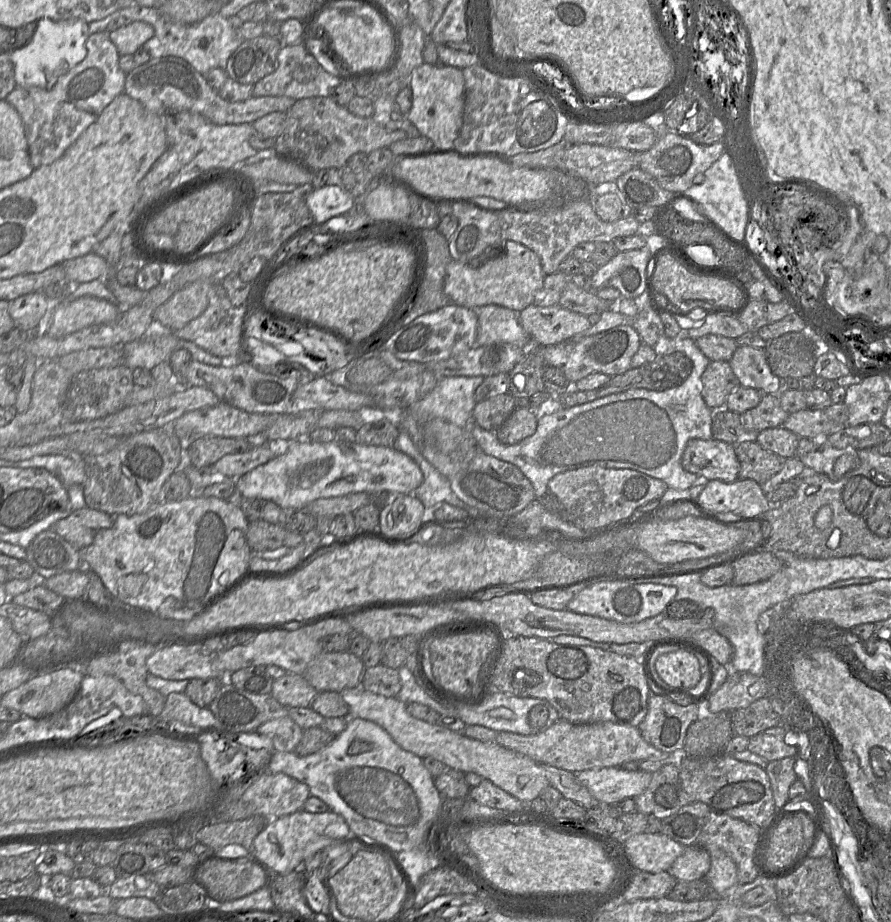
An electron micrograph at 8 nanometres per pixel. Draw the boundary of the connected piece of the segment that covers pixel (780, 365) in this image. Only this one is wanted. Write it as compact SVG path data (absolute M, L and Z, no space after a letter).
M786 333L767 341L764 352L772 373L780 379L801 379L814 374L815 344L802 333Z

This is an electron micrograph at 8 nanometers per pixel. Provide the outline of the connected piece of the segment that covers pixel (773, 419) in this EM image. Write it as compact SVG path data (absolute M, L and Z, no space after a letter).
M762 395L755 408L741 414L746 437L755 437L765 429L781 427L788 415L781 407L778 395Z

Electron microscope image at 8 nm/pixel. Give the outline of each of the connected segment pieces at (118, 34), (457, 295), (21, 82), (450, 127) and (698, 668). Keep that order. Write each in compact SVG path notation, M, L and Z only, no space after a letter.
M134 21L109 32L111 42L121 55L134 54L143 44L154 36L152 25L143 21Z
M506 241L497 251L498 254L494 253L488 259L489 253L483 253L468 263L452 260L447 265L444 293L451 303L467 308L495 304L516 312L533 304L546 276L537 254L515 241Z
M40 19L33 39L26 46L10 52L18 87L35 86L52 89L58 79L67 74L87 55L86 41L90 32L88 23L80 19L52 21Z
M422 63L412 71L409 78L412 107L406 117L415 126L418 134L430 139L435 147L454 146L462 128L465 103L465 80L462 70L440 63Z
M663 646L653 654L653 665L663 682L691 689L704 677L704 658L676 646Z

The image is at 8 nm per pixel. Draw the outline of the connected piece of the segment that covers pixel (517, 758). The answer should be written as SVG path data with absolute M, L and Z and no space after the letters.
M361 686L359 688L345 689L340 694L349 706L349 717L358 717L378 724L402 749L420 758L433 757L444 763L447 769L454 769L463 773L476 773L523 802L531 802L539 797L541 791L549 785L543 765L530 757L502 747L496 742L481 742L468 738L463 733L456 733L439 726L436 723L428 723L415 718L406 710L406 703L400 701L397 697L374 694L362 689Z

